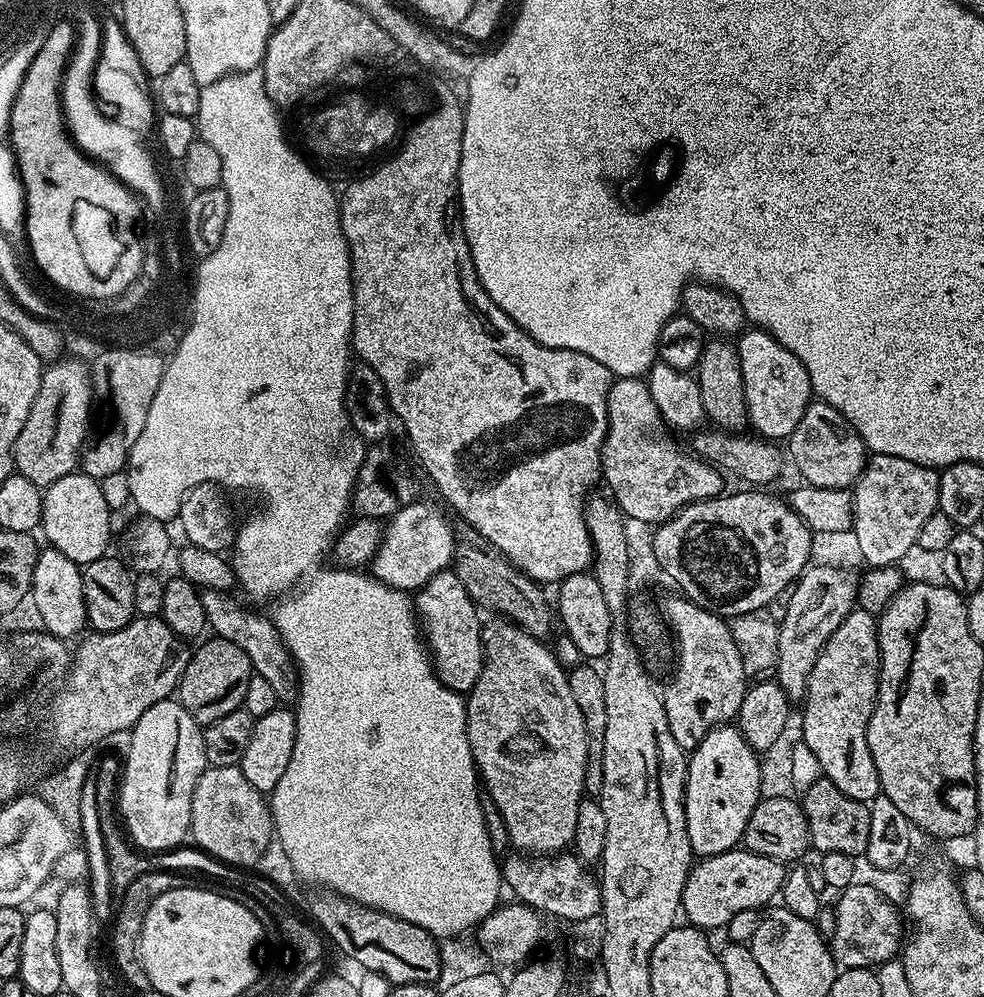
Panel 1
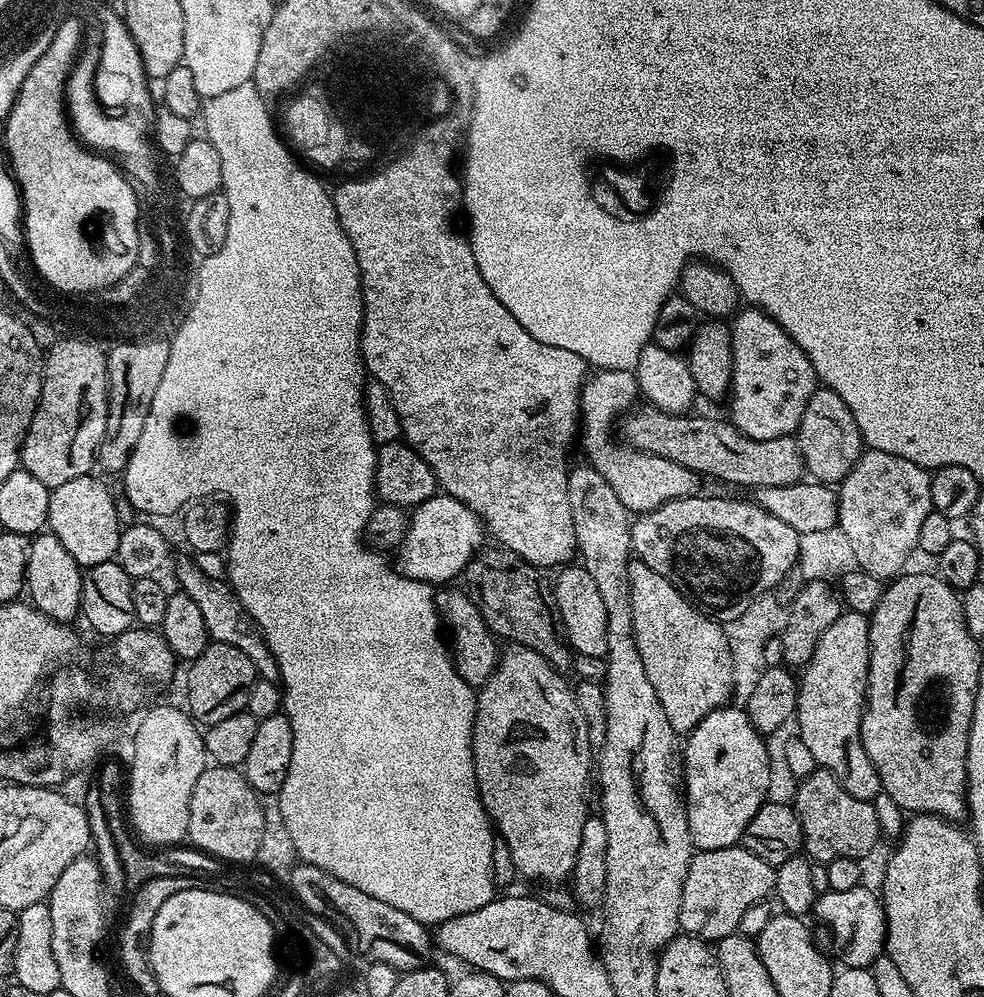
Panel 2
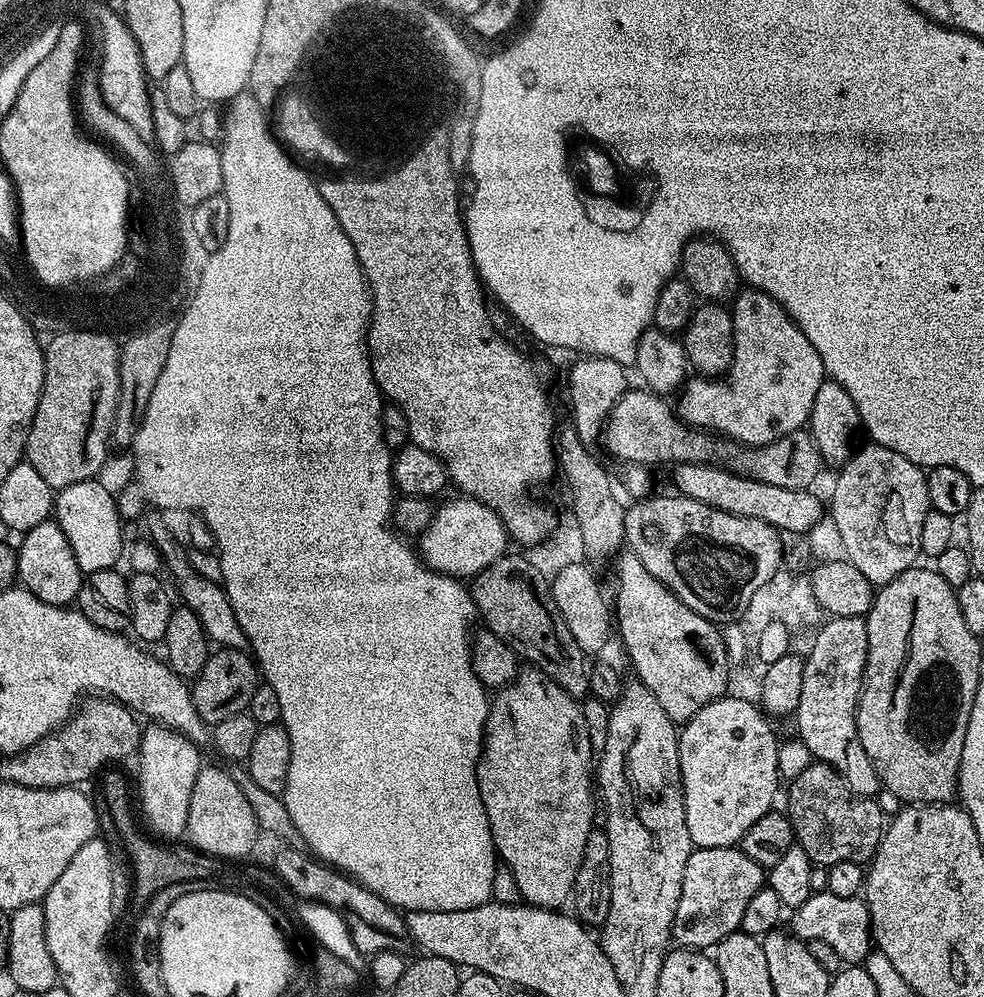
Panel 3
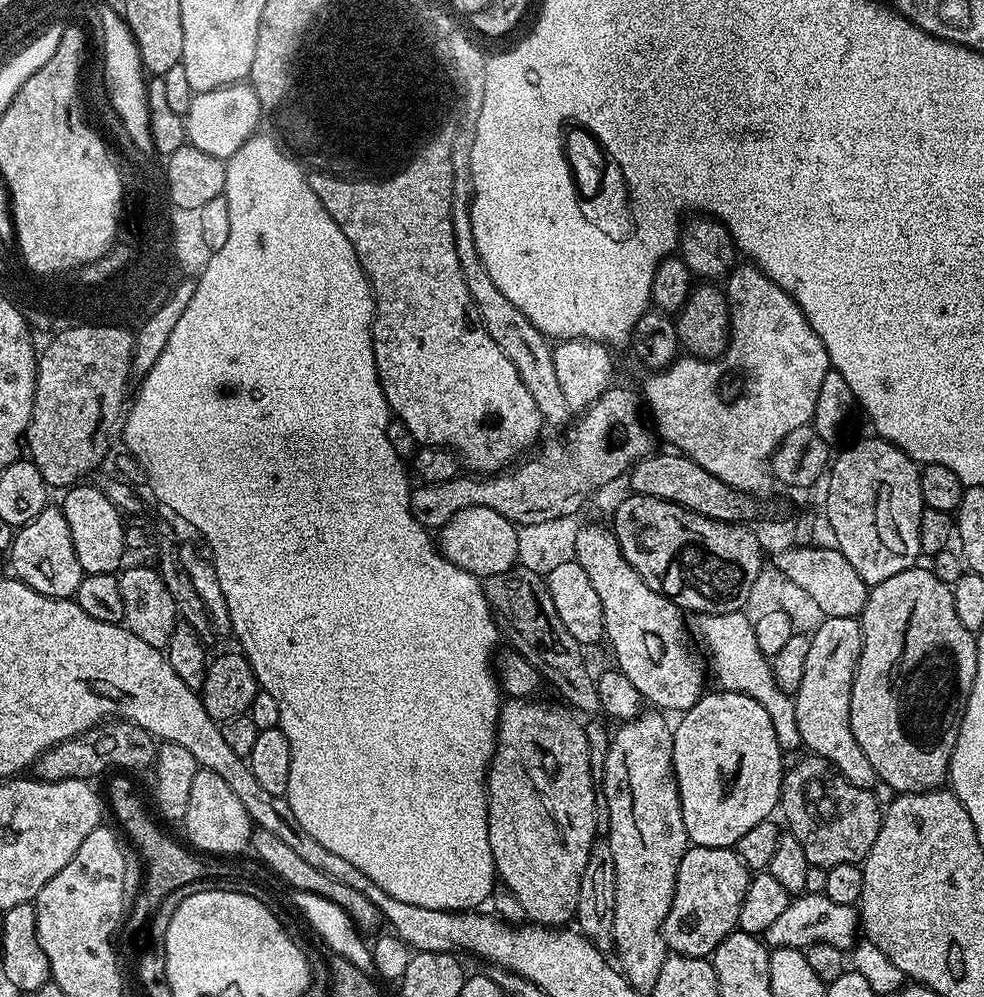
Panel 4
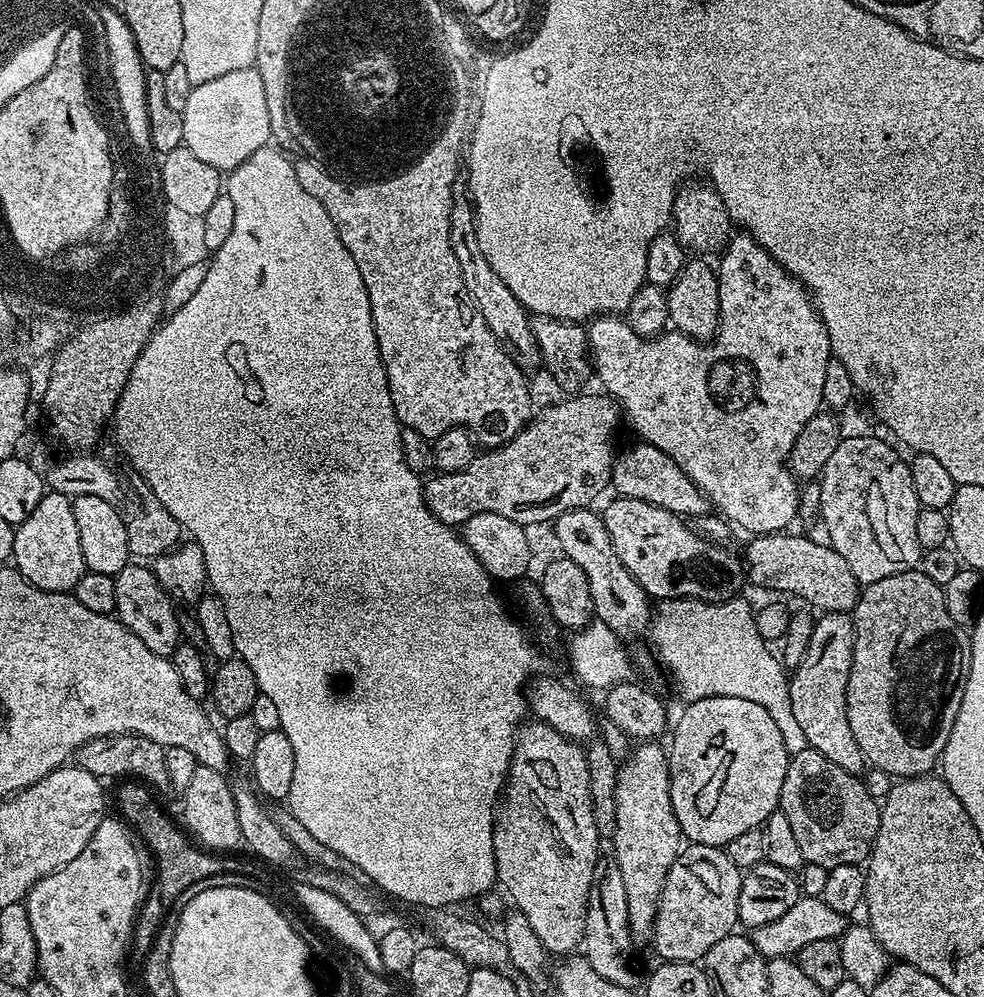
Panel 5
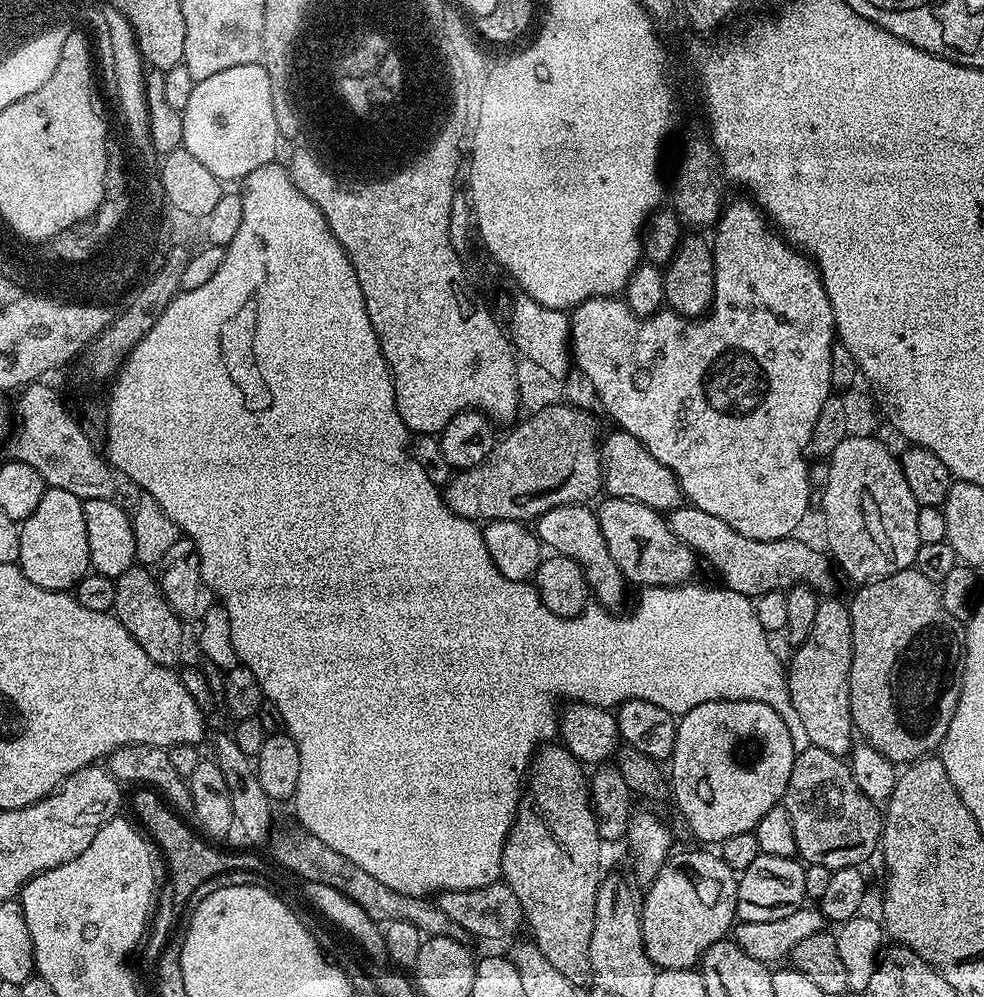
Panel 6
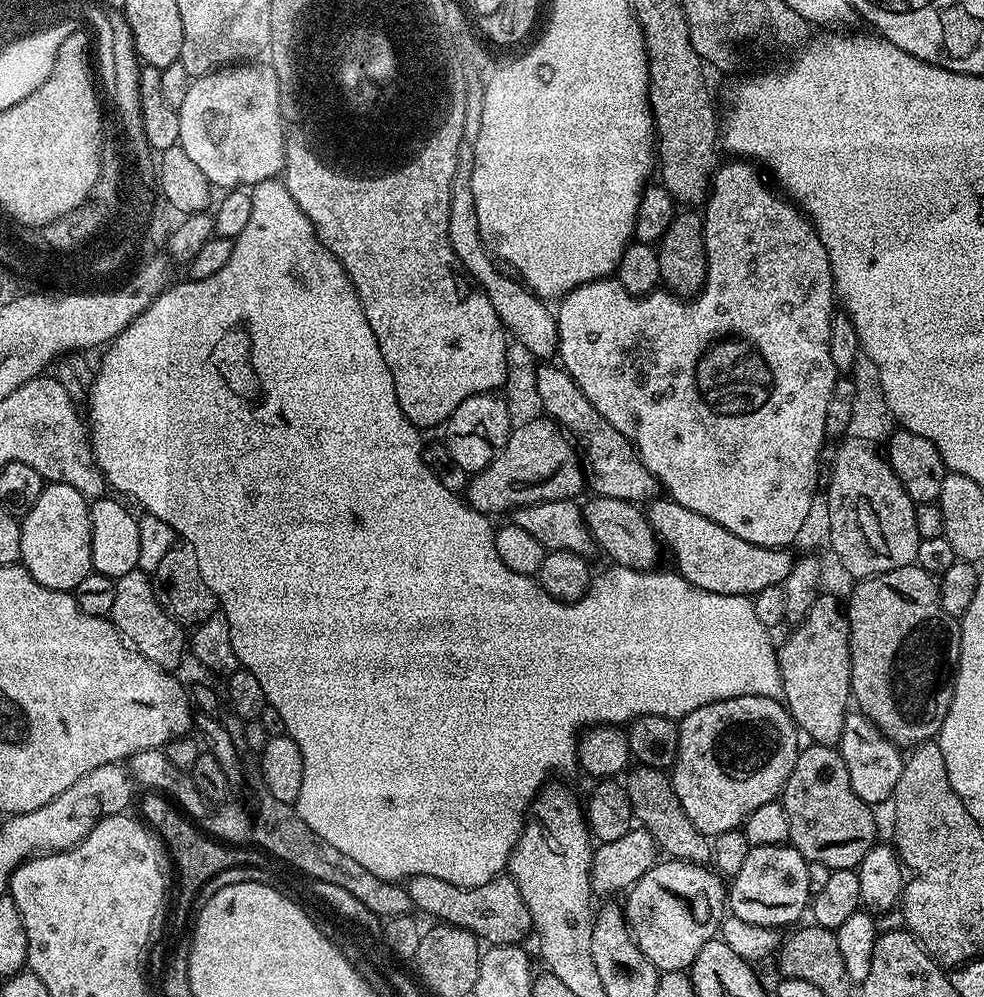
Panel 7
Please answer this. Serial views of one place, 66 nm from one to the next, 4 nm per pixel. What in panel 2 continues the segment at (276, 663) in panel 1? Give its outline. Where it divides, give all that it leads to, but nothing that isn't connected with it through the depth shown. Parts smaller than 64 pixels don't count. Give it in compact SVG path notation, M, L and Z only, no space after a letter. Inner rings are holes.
M177 555L174 560L175 568L176 580L180 583L177 585L186 594L190 594L190 598L199 607L202 618L206 622L209 637L218 644L238 646L238 650L242 650L242 654L246 654L246 658L250 658L250 662L254 662L257 677L279 681L280 671L266 646L264 635L234 594L232 585L228 583L227 579L210 578L210 575L204 574L191 555L180 557Z

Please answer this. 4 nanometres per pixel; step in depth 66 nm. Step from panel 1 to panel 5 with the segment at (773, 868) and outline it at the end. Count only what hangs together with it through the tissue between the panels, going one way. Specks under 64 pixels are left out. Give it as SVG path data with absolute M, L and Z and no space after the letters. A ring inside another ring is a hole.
M689 843L677 856L670 874L666 874L664 889L656 907L656 921L650 943L656 947L664 962L700 962L722 938L733 935L740 915L738 894L742 879L741 869L730 862L724 848Z

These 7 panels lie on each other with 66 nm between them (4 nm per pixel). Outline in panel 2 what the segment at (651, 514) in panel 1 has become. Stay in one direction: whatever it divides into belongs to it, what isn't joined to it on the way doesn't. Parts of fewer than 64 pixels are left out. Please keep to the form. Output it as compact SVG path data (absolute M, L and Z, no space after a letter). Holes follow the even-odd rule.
M626 370L593 371L580 392L582 444L584 440L587 463L606 478L629 514L653 512L666 502L683 496L695 496L698 492L697 473L686 466L670 462L670 458L658 458L649 452L639 452L627 443L615 444L612 441L612 423L615 422L616 415L624 411L627 413L633 407L632 399L639 396L640 387L636 381L636 373Z

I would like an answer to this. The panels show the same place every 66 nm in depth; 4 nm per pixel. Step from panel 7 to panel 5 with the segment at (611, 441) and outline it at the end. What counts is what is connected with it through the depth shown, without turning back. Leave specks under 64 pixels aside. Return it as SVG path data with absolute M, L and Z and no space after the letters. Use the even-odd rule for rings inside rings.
M636 442L633 448L628 448L619 453L615 464L612 465L612 482L616 496L638 498L638 502L650 502L650 506L658 506L662 510L670 510L681 518L699 518L709 515L710 505L703 490L693 482L658 446ZM616 488L616 490L615 490ZM692 516L692 517L688 517Z

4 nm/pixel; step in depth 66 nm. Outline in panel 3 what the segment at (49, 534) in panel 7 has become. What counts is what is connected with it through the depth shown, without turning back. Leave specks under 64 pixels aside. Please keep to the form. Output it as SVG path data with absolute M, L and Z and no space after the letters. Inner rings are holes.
M55 519L43 520L38 526L23 533L21 540L24 541L18 544L16 553L16 574L19 583L50 606L62 608L71 605L80 593L82 573L78 558L74 558L74 550L70 550L70 542L66 542L66 534L62 534Z

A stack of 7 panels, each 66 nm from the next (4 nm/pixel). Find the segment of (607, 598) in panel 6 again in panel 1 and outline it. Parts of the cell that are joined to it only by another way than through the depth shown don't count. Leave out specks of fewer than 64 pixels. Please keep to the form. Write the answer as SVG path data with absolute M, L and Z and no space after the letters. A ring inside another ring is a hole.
M675 594L664 604L663 619L666 621L667 627L676 635L676 669L672 672L672 677L668 680L668 685L662 688L662 699L664 701L664 709L666 710L666 722L670 726L670 734L674 734L674 742L678 742L678 746L685 750L696 748L702 742L702 738L706 738L706 734L710 734L710 730L720 727L722 724L735 721L738 710L742 706L742 698L746 698L748 689L750 687L750 677L745 670L743 670L743 660L741 654L738 652L737 646L734 644L734 637L729 628L729 621L725 617L716 615L715 612L699 608L693 600L685 600L683 595Z

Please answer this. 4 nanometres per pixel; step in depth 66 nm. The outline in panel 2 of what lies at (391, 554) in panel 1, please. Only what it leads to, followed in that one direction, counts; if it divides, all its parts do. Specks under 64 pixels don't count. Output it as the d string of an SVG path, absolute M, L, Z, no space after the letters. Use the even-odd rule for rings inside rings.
M447 494L431 496L426 502L416 505L411 513L408 532L398 549L399 571L433 586L447 585L455 581L452 579L455 576L457 579L476 553L481 551L484 536L486 540L486 525L474 514L474 510L470 510L470 506Z

